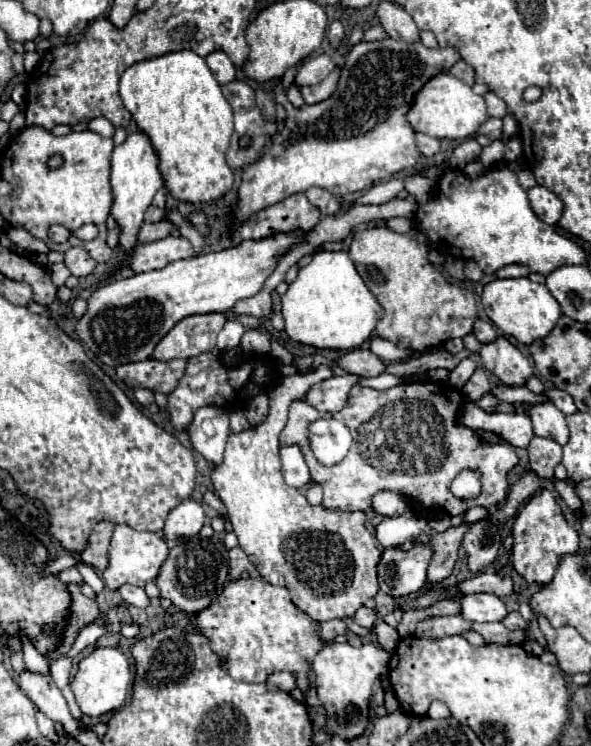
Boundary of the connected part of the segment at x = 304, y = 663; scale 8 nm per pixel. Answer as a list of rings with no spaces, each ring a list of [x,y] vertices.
[[[260,578],[232,580],[228,582],[228,586],[224,586],[224,592],[216,598],[216,602],[212,602],[212,606],[196,614],[196,626],[198,632],[204,634],[204,638],[208,638],[212,650],[220,654],[222,666],[234,680],[260,684],[266,682],[266,678],[274,672],[292,672],[296,674],[296,686],[302,690],[302,694],[310,690],[310,668],[312,668],[310,662],[324,646],[324,640],[318,634],[318,622],[308,618],[308,614],[304,614],[298,606],[294,606],[286,588],[272,586]]]

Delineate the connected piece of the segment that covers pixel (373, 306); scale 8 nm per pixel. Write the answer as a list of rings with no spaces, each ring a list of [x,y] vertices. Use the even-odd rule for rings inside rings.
[[[340,250],[340,252],[316,252],[312,262],[300,268],[296,280],[290,282],[288,292],[282,296],[282,316],[286,320],[286,334],[294,342],[308,344],[314,348],[352,350],[372,336],[376,322],[384,316],[384,310],[374,298],[374,294],[368,290],[364,280],[360,278],[360,274],[356,272],[350,256],[344,250]]]

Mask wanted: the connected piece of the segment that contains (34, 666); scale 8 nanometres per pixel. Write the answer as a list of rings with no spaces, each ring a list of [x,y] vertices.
[[[26,636],[22,638],[22,652],[24,652],[24,662],[26,662],[26,668],[28,668],[28,670],[43,675],[50,673],[47,658],[40,654],[36,648],[30,644],[30,640],[28,640]]]

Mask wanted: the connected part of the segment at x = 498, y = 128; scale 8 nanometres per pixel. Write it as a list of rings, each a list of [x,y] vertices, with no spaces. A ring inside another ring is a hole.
[[[488,118],[484,122],[484,126],[480,126],[478,134],[484,134],[484,136],[488,136],[492,140],[500,138],[500,134],[502,134],[502,120],[500,118]]]

